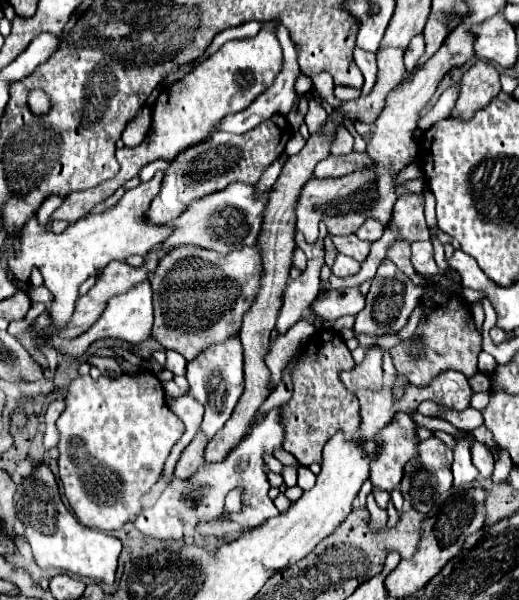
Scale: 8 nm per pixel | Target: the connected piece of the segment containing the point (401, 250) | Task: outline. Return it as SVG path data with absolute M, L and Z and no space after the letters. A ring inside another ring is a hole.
M396 242L388 250L388 260L392 260L402 272L406 272L408 276L412 276L412 280L416 284L420 284L420 278L416 278L416 272L414 272L412 262L410 262L410 242Z

